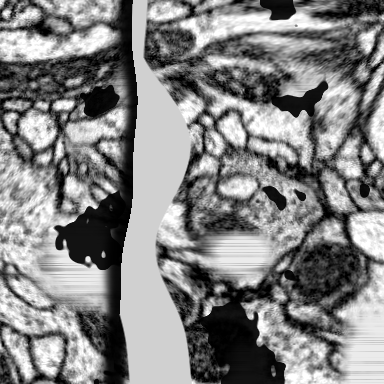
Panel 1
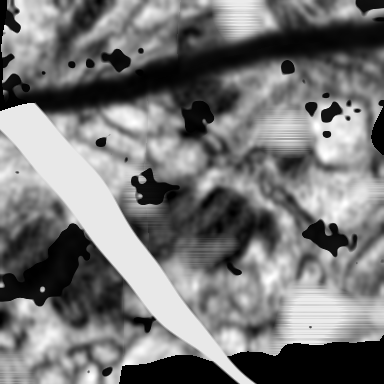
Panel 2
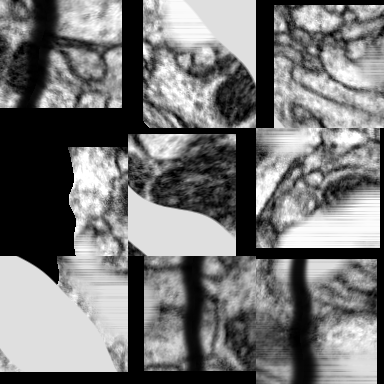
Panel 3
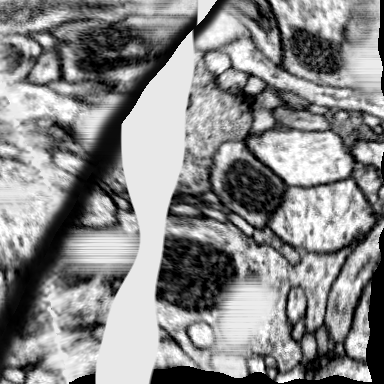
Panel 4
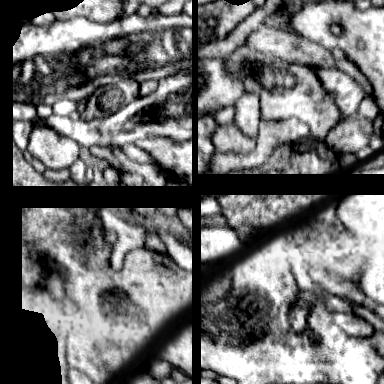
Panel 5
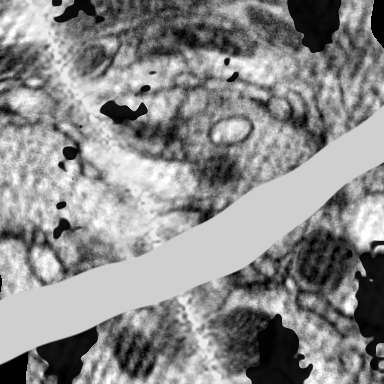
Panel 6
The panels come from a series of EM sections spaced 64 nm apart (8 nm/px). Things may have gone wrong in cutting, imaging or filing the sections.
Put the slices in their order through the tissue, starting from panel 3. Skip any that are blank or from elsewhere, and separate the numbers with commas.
3, 2, 4, 6, 1, 5

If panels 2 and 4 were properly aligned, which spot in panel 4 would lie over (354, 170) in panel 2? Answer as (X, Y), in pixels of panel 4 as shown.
(331, 182)

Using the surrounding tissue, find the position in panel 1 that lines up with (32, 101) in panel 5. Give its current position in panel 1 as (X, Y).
(33, 95)

